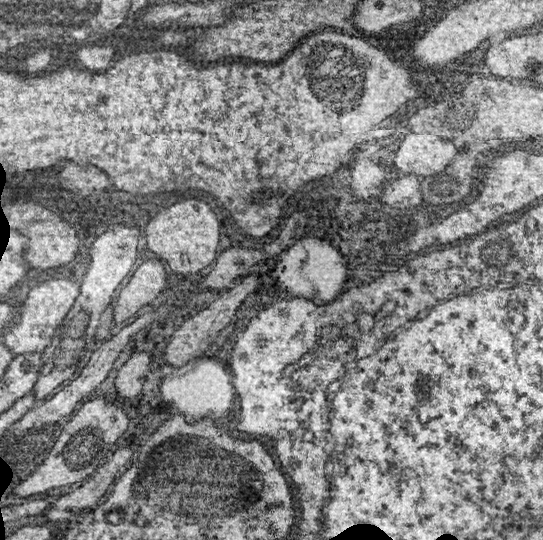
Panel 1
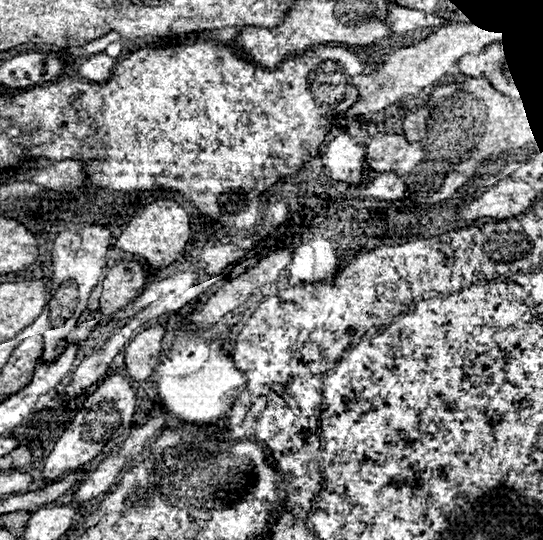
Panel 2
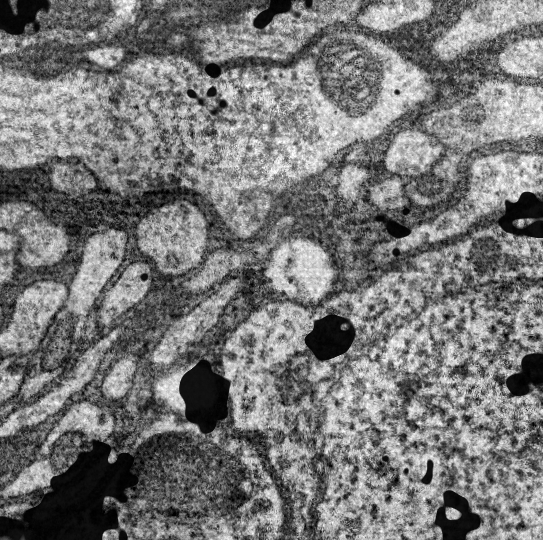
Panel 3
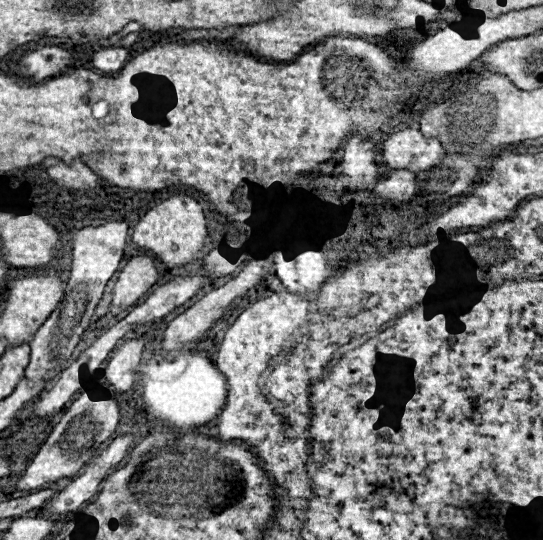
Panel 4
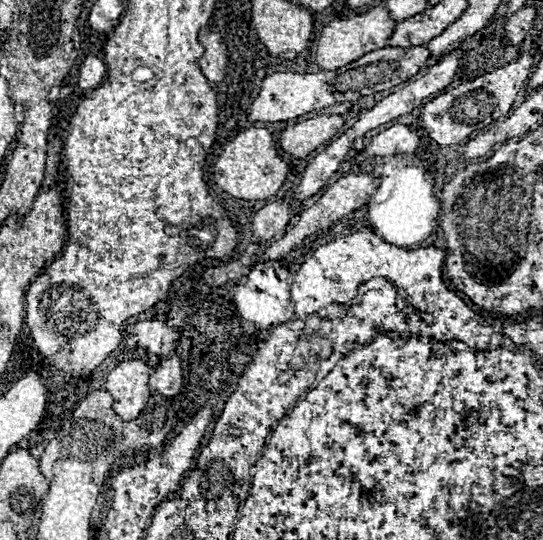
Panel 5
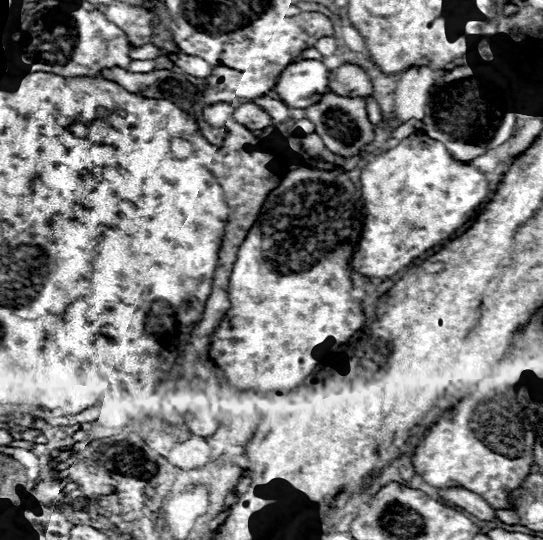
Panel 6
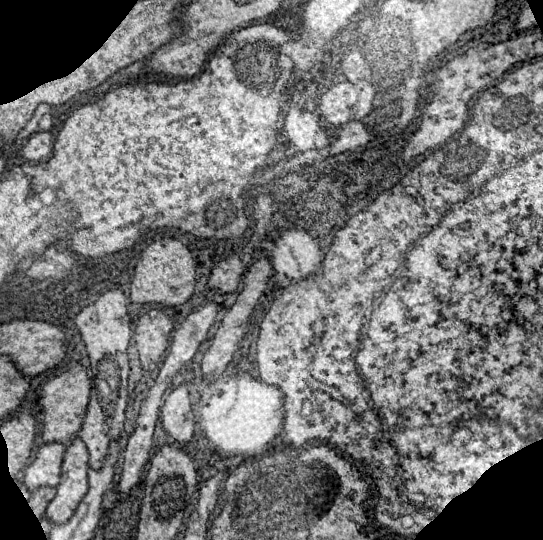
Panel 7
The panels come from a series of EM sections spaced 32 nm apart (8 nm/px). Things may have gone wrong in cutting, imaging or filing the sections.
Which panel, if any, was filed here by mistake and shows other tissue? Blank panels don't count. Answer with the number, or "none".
6

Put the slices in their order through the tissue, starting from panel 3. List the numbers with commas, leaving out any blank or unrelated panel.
3, 1, 5, 4, 7, 2

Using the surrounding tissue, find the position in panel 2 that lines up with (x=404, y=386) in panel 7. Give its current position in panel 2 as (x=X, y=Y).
(x=359, y=424)

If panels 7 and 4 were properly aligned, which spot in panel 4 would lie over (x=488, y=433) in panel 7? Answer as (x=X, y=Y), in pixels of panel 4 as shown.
(x=399, y=509)

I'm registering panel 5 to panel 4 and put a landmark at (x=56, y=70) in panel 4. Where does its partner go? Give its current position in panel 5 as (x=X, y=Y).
(x=111, y=23)

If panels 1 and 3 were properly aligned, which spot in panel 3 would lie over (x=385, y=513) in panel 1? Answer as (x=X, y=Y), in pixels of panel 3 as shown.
(x=373, y=513)

